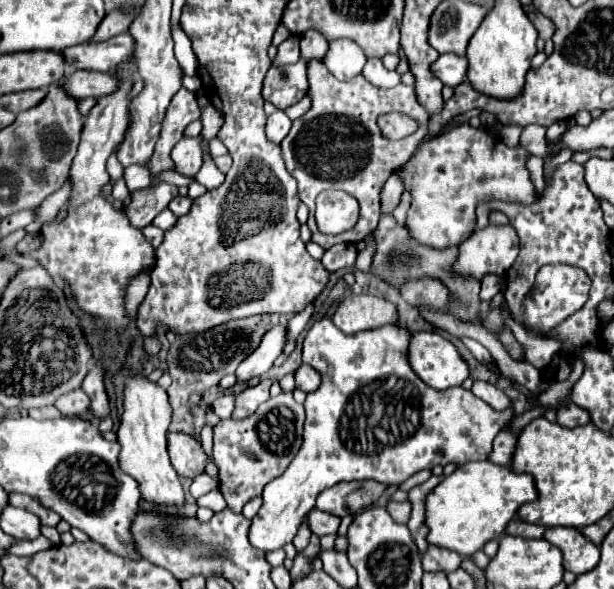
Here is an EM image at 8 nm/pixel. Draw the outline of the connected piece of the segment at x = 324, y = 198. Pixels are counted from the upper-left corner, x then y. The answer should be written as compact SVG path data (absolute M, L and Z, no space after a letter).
M323 191L317 197L317 227L323 233L341 233L357 223L357 199L345 191Z

